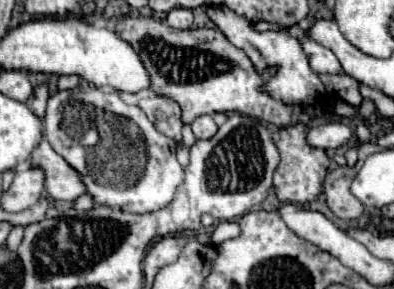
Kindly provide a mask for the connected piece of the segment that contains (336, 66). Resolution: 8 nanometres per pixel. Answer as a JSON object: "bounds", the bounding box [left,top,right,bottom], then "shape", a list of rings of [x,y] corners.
{"bounds":[293,26,341,74],"shape":[[[295,26],[293,30],[295,30],[293,36],[297,36],[299,42],[303,44],[305,56],[307,56],[311,68],[313,68],[317,74],[339,74],[339,72],[341,72],[341,64],[339,64],[337,56],[335,56],[329,48],[325,48],[325,46],[321,46],[321,44],[317,44],[315,40],[311,40],[311,38],[305,34],[305,30],[301,30],[301,28],[297,28],[297,26]]]}

